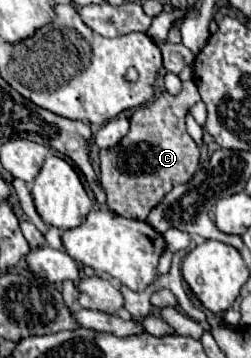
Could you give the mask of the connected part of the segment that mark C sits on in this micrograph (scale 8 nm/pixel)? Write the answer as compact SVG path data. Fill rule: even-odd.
M187 80L177 96L163 90L155 100L129 118L129 132L117 146L101 150L101 186L107 194L109 208L123 218L145 220L149 210L175 186L193 178L199 164L199 148L185 130L185 116L189 108L201 100L197 86Z

